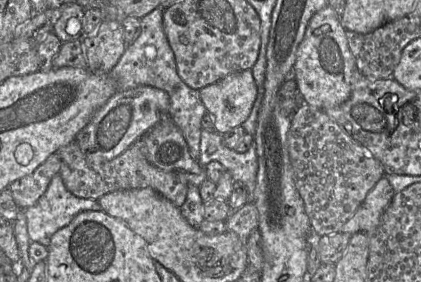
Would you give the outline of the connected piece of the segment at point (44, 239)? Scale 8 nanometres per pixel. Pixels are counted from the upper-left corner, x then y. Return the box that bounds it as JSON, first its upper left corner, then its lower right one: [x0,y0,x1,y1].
[25,174,101,247]

